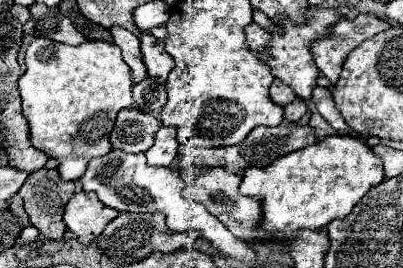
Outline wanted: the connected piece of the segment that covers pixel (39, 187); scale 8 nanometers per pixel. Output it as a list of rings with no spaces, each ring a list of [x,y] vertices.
[[[39,169],[27,177],[19,195],[25,201],[31,225],[47,239],[63,239],[67,231],[63,211],[75,195],[75,183],[65,183],[55,169]]]

